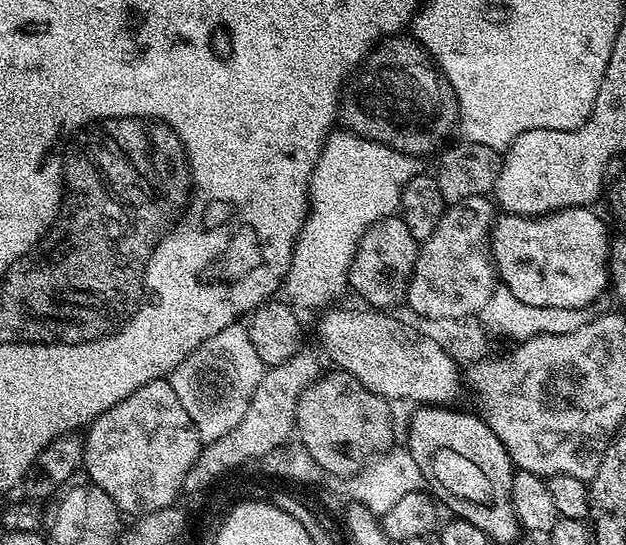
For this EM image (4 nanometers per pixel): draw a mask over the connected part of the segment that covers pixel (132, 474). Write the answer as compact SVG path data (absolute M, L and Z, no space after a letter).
M166 380L144 384L120 404L108 408L90 423L84 441L85 477L104 488L119 511L127 510L133 516L175 505L174 497L183 493L184 476L188 476L204 445L188 412L184 412L184 404Z

